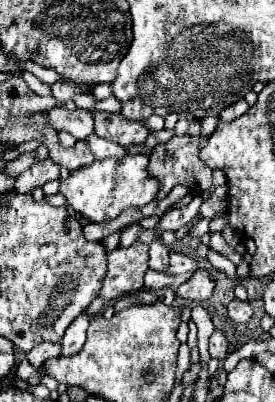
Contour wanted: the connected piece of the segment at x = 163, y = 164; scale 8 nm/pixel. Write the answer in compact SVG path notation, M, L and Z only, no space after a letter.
M184 134L184 136L174 136L164 144L154 146L150 152L150 162L148 162L148 176L156 178L160 182L158 198L164 198L176 184L184 184L194 194L200 194L212 186L212 168L208 168L200 158L198 158L198 136Z

